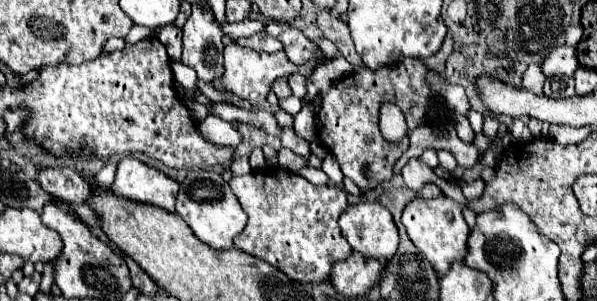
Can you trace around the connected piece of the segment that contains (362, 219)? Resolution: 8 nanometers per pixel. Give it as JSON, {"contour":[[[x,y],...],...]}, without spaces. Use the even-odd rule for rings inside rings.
{"contour":[[[380,203],[348,205],[338,219],[342,235],[350,247],[364,257],[376,257],[386,263],[398,249],[398,229],[390,211]]]}

